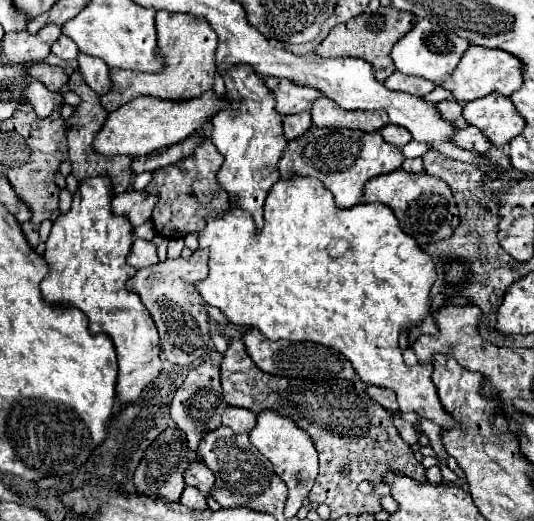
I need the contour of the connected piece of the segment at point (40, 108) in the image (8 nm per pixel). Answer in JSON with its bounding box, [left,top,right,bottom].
[24,80,64,116]

